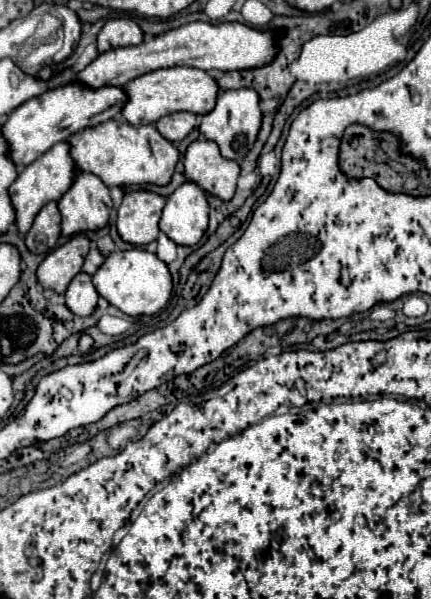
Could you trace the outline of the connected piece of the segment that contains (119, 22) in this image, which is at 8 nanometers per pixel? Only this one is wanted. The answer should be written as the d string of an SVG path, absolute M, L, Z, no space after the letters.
M109 19L97 35L97 49L105 53L117 47L139 45L143 41L143 31L131 19Z

